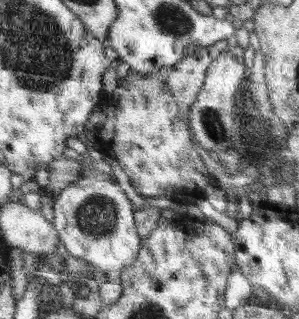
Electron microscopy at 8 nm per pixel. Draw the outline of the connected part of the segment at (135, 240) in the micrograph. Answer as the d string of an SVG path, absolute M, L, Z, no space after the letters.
M107 173L80 174L78 181L62 189L53 202L52 225L71 256L86 260L94 269L102 270L108 279L119 278L135 262L143 247L130 201L112 179L106 179Z

